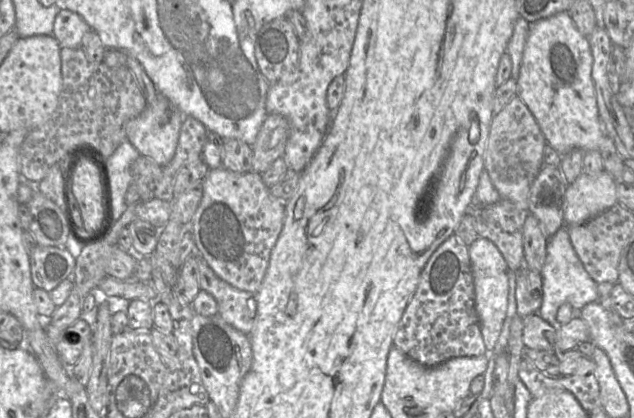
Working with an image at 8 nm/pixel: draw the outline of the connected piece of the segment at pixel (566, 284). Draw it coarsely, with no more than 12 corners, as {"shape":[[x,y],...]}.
{"shape":[[562,226],[547,240],[537,314],[552,326],[563,304],[598,301],[598,284]]}

